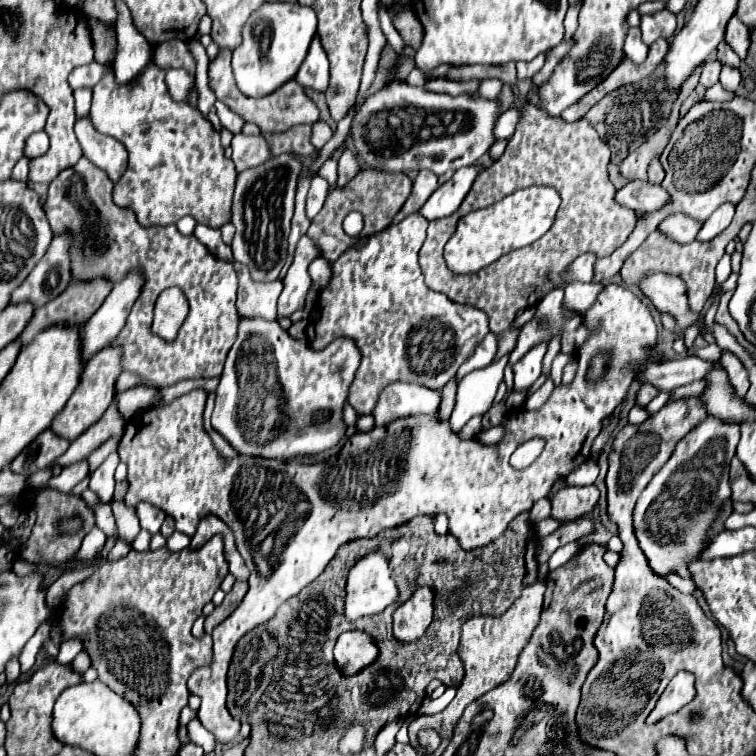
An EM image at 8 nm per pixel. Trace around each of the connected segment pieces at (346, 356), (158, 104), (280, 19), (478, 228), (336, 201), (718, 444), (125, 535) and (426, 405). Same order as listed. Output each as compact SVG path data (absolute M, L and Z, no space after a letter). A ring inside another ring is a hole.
M240 319L238 339L234 341L220 385L216 389L216 407L212 413L212 427L238 451L252 457L292 459L302 455L316 455L336 447L346 439L346 423L342 409L354 375L358 371L360 351L354 339L338 337L324 349L312 349L306 339L294 339L278 321Z
M148 65L140 77L126 85L116 85L114 75L106 75L96 87L92 87L92 111L90 121L96 131L112 135L122 141L128 149L128 169L114 185L114 203L118 207L130 207L138 223L150 225L174 225L182 217L190 215L198 223L208 227L222 227L230 221L230 203L234 191L236 169L232 159L224 157L220 142L220 133L205 120L197 108L188 103L176 103L164 83L164 71L156 65Z
M264 3L258 11L254 11L242 29L242 43L232 55L238 89L250 97L262 97L294 77L308 53L316 25L318 19L314 9L302 7L300 3Z
M526 187L522 191L514 191L512 195L504 197L502 201L498 201L490 207L484 207L484 209L464 215L458 221L454 235L448 239L448 243L444 247L446 265L454 273L474 273L474 271L494 263L496 259L500 259L508 251L534 243L554 223L554 215L558 211L558 205L560 205L560 195L556 189L552 189L552 187Z
M362 169L356 175L356 179L350 179L350 183L346 183L344 187L334 187L328 193L322 211L316 215L316 219L312 219L312 225L306 235L310 235L314 243L318 243L318 249L322 251L324 259L336 261L350 245L358 241L358 237L350 237L342 229L342 221L350 211L360 211L364 217L364 229L360 235L372 235L384 229L394 219L402 203L408 199L410 189L412 189L412 179L404 173L380 173L374 169Z
M708 415L706 421L702 421L684 439L680 439L672 457L654 475L654 479L648 483L648 487L642 491L642 495L636 503L636 509L634 509L634 531L638 537L640 549L644 551L650 567L656 573L662 573L662 575L676 573L676 567L690 565L710 545L712 525L714 525L722 505L728 501L728 465L730 465L730 459L736 455L738 439L740 439L738 425L722 423L720 419ZM692 519L694 519L694 541L680 541L680 535L678 535L680 527L684 527Z
M112 501L112 511L116 515L118 535L122 539L126 539L126 543L132 543L136 539L136 535L140 533L140 523L138 523L134 509L126 507L124 501Z
M392 383L380 393L372 415L380 427L410 415L436 415L440 403L442 391L430 391L428 387L416 383Z

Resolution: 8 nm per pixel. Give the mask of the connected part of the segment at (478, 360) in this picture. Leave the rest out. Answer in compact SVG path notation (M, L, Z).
M490 331L490 333L484 337L484 341L476 347L474 355L472 355L466 363L460 365L460 369L458 369L456 377L454 377L456 383L462 379L462 375L468 375L470 371L474 371L474 369L478 369L478 367L486 367L486 365L490 365L490 363L494 361L496 353L498 353L498 341L500 341L500 337L494 335L494 333Z

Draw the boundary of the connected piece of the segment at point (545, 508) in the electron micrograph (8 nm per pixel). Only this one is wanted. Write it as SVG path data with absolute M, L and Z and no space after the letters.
M540 499L538 503L534 503L534 507L528 511L530 515L530 523L538 523L542 519L550 517L550 501L548 499Z

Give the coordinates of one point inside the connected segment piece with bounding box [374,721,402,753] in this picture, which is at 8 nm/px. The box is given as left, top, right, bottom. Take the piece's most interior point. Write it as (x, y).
(385, 740)

